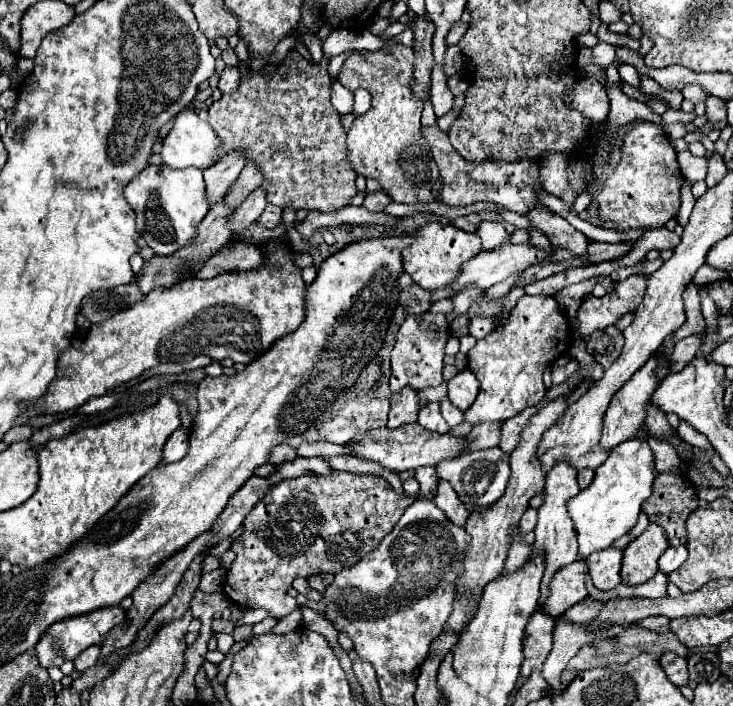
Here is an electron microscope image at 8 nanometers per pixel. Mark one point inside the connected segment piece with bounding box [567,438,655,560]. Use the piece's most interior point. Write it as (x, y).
(608, 508)

